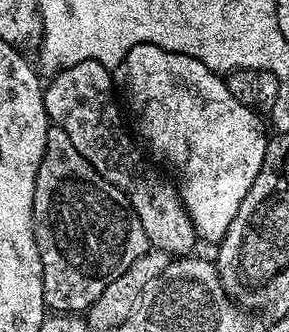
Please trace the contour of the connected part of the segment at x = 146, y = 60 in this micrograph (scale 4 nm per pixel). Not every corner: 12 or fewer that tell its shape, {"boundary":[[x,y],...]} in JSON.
{"boundary":[[203,62],[115,69],[140,143],[220,245],[265,161],[262,117]]}

